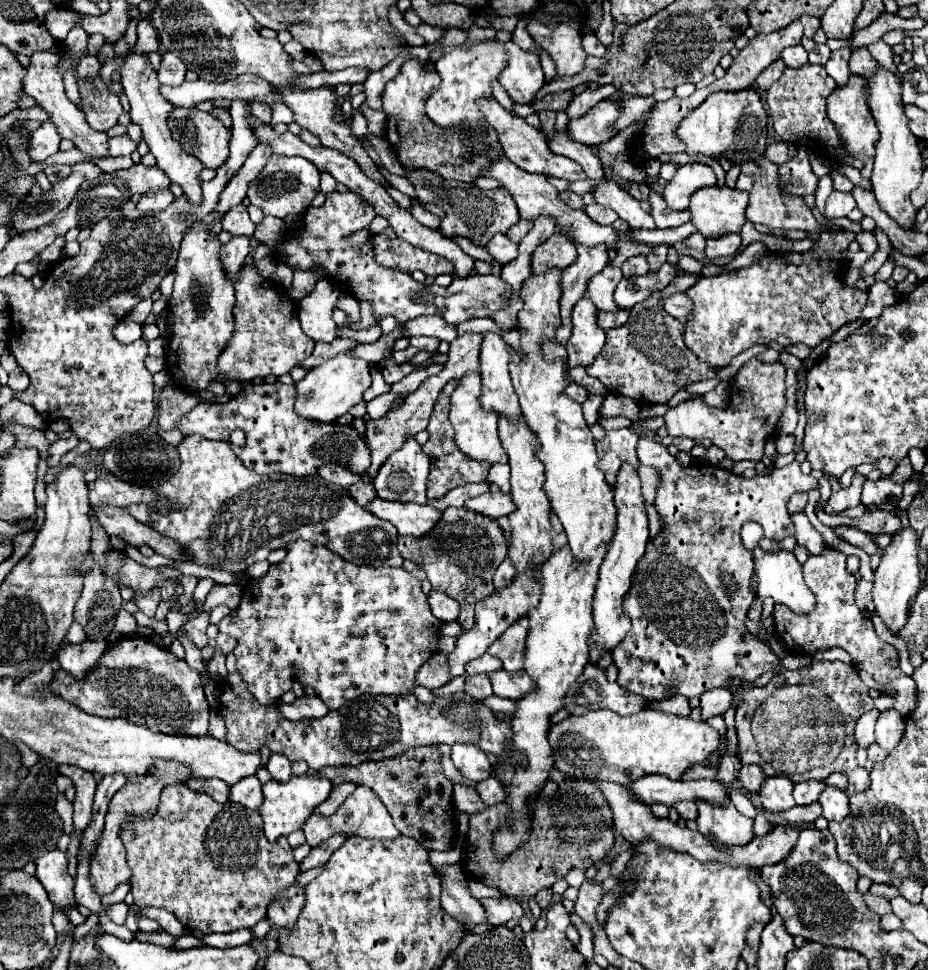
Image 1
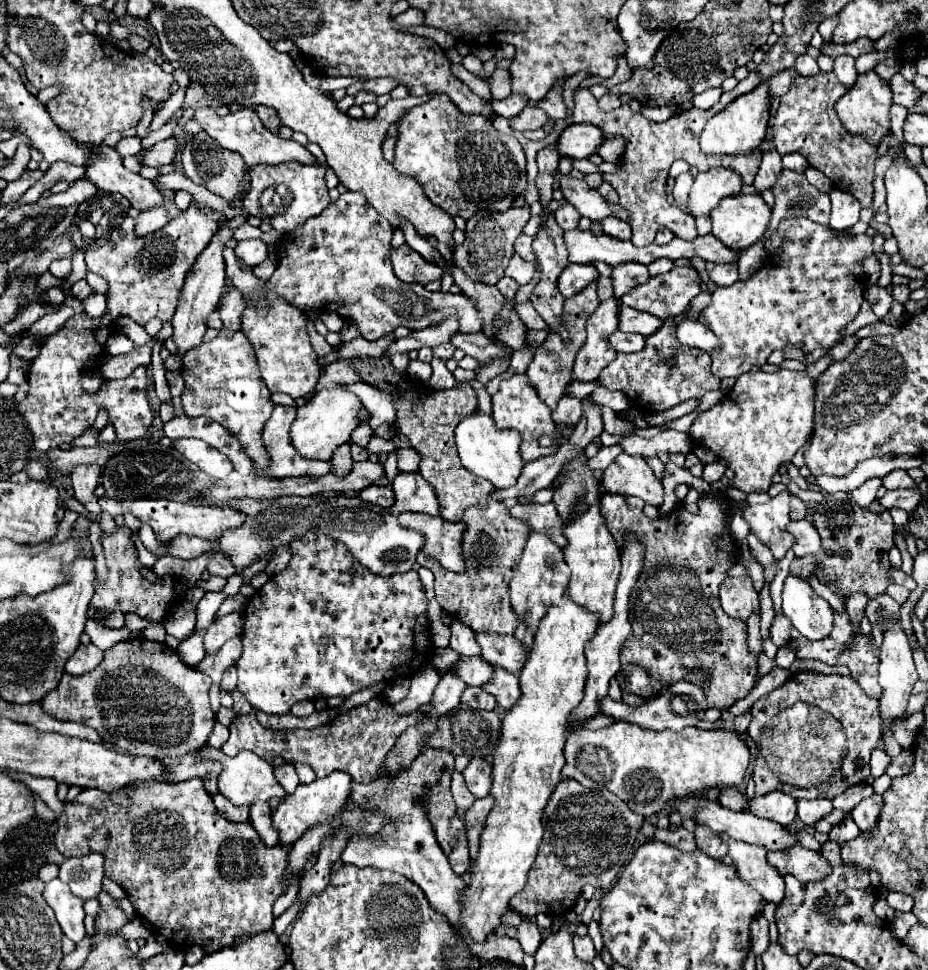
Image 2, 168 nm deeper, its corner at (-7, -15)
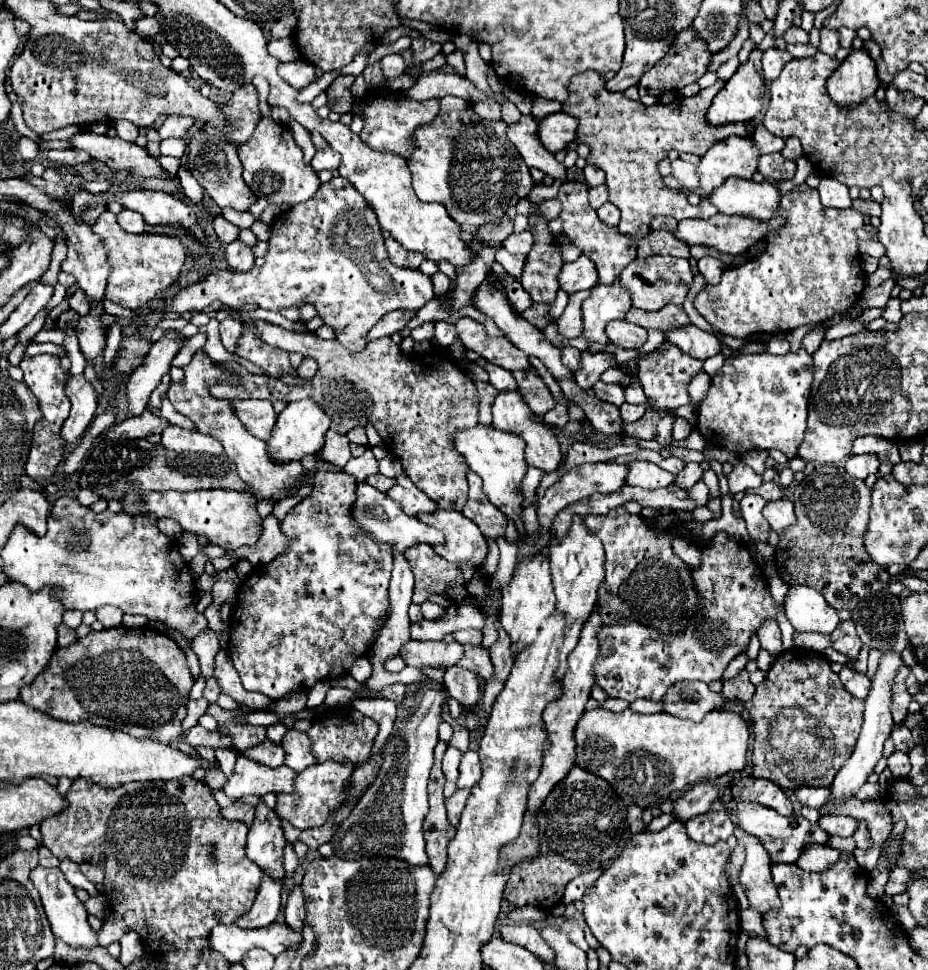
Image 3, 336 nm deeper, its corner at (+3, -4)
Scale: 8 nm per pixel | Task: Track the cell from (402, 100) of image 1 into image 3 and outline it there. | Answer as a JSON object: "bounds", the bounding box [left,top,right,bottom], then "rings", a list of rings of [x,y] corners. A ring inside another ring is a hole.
{"bounds":[408,96,534,226],"rings":[[[444,96],[440,100],[440,114],[436,120],[424,128],[416,130],[416,150],[408,158],[408,168],[412,172],[412,184],[414,192],[422,202],[440,202],[446,206],[448,214],[458,222],[460,226],[474,226],[500,220],[500,216],[506,216],[510,206],[516,206],[520,198],[526,198],[530,190],[534,188],[534,180],[528,172],[528,166],[524,164],[522,156],[516,152],[514,144],[506,138],[506,122],[498,120],[482,120],[478,118],[470,102],[456,96]]]}

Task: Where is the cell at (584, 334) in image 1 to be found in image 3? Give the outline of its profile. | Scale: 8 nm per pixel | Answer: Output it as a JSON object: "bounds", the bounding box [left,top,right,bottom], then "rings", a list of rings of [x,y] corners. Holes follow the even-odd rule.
{"bounds":[582,280,632,352],"rings":[[[614,280],[610,286],[598,284],[592,288],[590,296],[582,304],[584,312],[584,336],[590,342],[590,350],[598,352],[610,342],[606,336],[606,324],[610,320],[622,320],[632,308],[632,296],[620,288],[620,282]]]}

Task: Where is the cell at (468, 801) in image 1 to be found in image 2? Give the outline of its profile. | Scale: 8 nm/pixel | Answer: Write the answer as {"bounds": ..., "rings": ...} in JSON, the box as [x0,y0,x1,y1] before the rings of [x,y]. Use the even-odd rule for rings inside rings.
{"bounds":[452,773,476,811],"rings":[[[454,773],[454,775],[452,775],[452,795],[454,795],[456,805],[458,805],[460,809],[464,809],[464,811],[470,809],[470,805],[472,805],[474,799],[476,799],[476,797],[468,791],[462,773]]]}

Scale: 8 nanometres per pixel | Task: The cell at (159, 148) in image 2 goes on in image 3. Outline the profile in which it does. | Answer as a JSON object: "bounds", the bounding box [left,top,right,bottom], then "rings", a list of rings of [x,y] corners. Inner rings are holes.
{"bounds":[160,116,196,138],"rings":[[[168,116],[166,122],[160,128],[160,138],[182,138],[196,120],[192,120],[190,116]]]}

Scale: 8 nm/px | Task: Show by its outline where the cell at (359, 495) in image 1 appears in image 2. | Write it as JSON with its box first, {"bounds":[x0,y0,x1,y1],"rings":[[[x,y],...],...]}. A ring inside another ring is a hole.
{"bounds":[358,485,394,509],"rings":[[[370,485],[364,491],[360,491],[358,497],[362,497],[362,501],[366,501],[366,503],[374,503],[374,505],[380,505],[386,509],[394,503],[392,501],[394,493],[392,493],[390,485]]]}

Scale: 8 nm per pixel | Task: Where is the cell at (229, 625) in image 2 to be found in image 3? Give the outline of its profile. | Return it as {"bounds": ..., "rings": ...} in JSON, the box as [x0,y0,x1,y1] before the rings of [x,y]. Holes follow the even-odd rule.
{"bounds":[192,630,220,678],"rings":[[[212,630],[204,632],[202,636],[198,636],[192,644],[192,650],[196,652],[198,660],[200,660],[200,668],[202,668],[202,676],[204,678],[210,678],[212,676],[212,666],[214,666],[214,656],[218,654],[220,650],[220,644],[218,644],[218,638]]]}

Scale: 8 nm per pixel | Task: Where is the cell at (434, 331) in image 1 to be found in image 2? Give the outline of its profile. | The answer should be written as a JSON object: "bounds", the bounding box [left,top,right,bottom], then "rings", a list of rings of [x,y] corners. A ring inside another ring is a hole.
{"bounds":[450,333,504,363],"rings":[[[456,333],[450,343],[454,343],[454,347],[462,349],[466,355],[478,359],[480,363],[490,363],[496,357],[504,357],[504,351],[498,349],[486,335],[482,333],[474,333],[474,335],[462,335]]]}

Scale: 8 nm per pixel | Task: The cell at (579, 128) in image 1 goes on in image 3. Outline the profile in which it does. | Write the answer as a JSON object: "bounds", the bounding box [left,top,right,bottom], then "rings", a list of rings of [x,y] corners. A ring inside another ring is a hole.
{"bounds":[538,112,578,154],"rings":[[[564,112],[544,116],[538,124],[538,138],[542,146],[554,154],[558,150],[564,150],[572,140],[576,140],[576,124],[578,120]]]}

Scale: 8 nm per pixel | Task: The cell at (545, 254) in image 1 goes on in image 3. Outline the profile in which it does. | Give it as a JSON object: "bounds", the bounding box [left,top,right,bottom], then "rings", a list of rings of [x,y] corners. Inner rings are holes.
{"bounds":[558,256,598,294],"rings":[[[580,256],[576,262],[562,266],[558,282],[566,294],[572,294],[578,290],[590,290],[598,284],[598,272],[590,258]]]}

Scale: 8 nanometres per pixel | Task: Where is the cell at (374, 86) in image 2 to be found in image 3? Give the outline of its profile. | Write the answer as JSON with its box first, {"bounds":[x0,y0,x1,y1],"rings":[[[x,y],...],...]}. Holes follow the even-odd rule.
{"bounds":[380,54,406,80],"rings":[[[400,54],[384,56],[380,64],[382,64],[382,72],[384,72],[384,76],[386,76],[388,80],[390,80],[390,78],[398,78],[398,76],[402,76],[402,74],[404,74],[404,70],[406,70],[404,60],[402,60],[402,56],[400,56]]]}

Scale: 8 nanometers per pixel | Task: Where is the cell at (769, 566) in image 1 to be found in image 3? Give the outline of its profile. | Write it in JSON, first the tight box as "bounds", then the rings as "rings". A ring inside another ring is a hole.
{"bounds":[784,586,840,634],"rings":[[[790,586],[784,608],[786,618],[798,632],[832,634],[840,624],[838,612],[826,604],[820,592],[808,586]]]}

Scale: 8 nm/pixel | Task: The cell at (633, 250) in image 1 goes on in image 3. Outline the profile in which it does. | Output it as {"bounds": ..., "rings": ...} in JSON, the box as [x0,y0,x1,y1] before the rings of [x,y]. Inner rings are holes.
{"bounds":[556,290,590,338],"rings":[[[590,290],[578,291],[570,296],[570,302],[564,310],[564,314],[556,320],[558,324],[558,332],[566,338],[574,338],[578,334],[582,334],[582,302],[590,296]]]}

